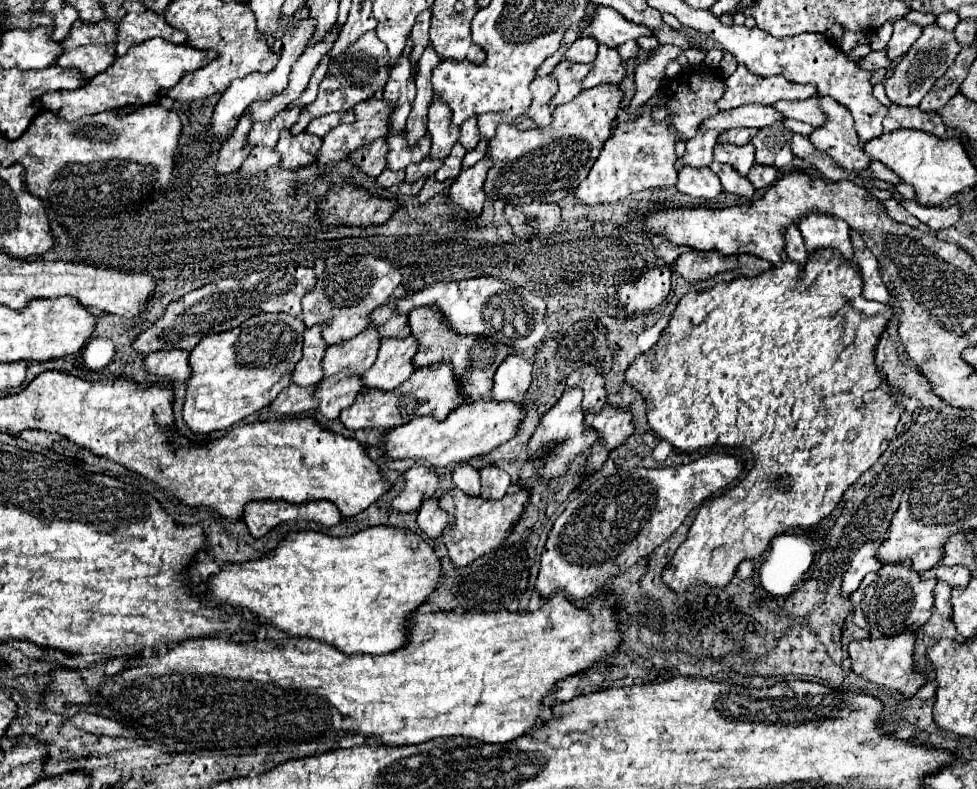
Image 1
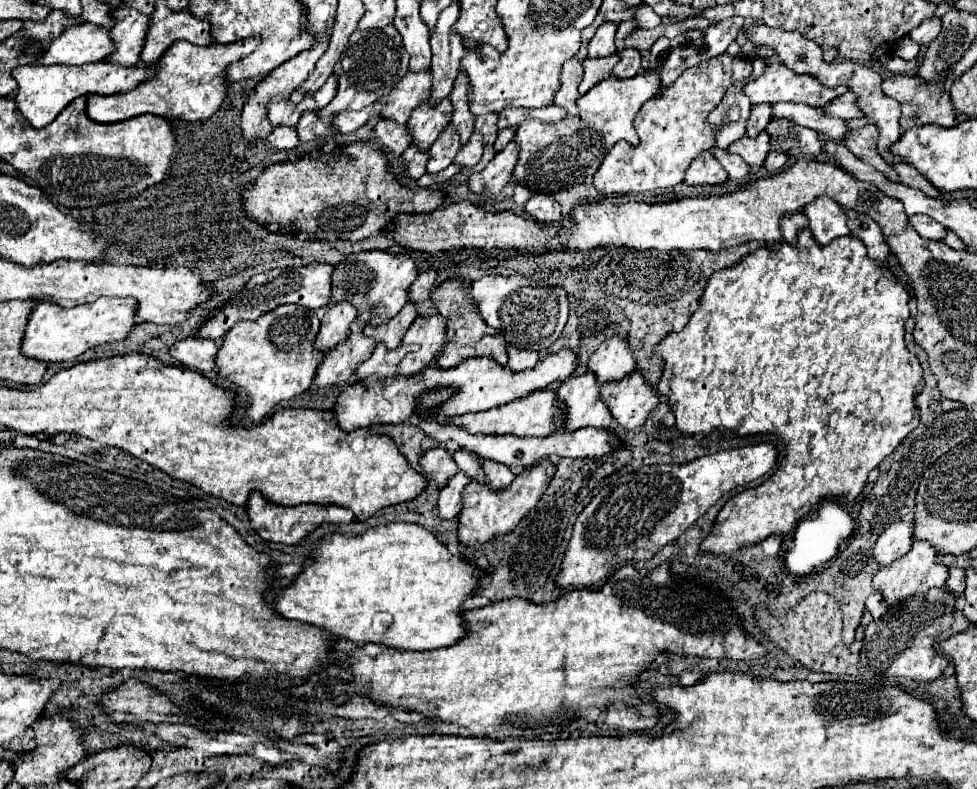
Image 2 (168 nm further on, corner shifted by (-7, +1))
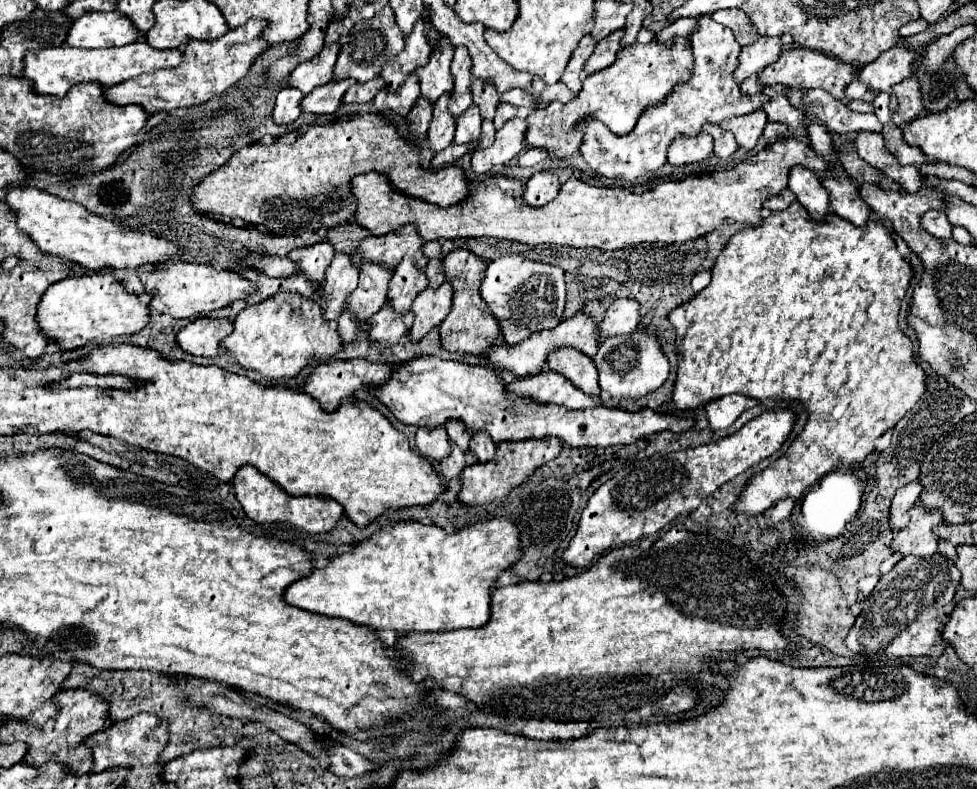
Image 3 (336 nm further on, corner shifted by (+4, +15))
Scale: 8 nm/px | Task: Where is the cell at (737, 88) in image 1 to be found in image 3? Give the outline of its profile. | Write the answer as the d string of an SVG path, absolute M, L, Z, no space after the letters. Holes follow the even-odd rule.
M797 47L791 51L783 51L777 63L771 63L769 67L765 67L759 73L759 81L761 85L785 85L791 89L825 89L829 91L833 97L837 99L845 99L845 87L857 79L857 67L855 65L847 65L843 61L839 61L837 57L829 57L821 51L813 51L813 49L805 49L805 47Z

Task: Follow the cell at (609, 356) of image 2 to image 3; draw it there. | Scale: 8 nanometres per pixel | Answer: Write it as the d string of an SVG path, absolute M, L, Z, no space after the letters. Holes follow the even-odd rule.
M615 299L599 325L601 339L613 337L613 335L629 335L631 331L635 331L641 321L639 311L641 311L641 305L635 299Z

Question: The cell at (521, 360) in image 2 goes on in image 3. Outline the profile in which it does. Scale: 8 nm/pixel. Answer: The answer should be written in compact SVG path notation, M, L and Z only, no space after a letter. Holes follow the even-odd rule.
M501 321L499 323L501 325L501 333L503 333L503 339L505 339L505 343L507 345L519 345L525 337L529 337L529 329L525 329L525 327L519 327L519 325L515 325L513 321Z

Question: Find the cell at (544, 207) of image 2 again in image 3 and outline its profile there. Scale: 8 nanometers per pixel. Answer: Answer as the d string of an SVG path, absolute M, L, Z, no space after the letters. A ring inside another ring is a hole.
M551 171L535 173L525 185L525 201L533 207L541 207L547 201L553 201L559 193L559 177Z

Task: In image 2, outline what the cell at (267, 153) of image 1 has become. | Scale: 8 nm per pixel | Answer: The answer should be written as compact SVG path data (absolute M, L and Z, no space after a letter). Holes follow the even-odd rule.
M276 127L270 135L268 135L268 143L270 147L274 147L276 151L286 151L286 149L294 149L300 145L296 129L292 127Z

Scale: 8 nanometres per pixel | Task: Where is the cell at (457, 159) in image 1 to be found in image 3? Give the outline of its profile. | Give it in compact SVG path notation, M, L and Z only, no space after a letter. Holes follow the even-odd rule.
M469 105L469 109L465 113L461 113L461 117L457 117L457 133L455 133L455 143L471 143L475 139L479 139L481 135L481 115L477 105Z

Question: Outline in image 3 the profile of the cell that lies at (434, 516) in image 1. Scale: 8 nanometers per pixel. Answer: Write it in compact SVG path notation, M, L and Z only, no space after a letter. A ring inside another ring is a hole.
M453 445L453 451L449 453L449 457L445 457L445 461L439 463L439 471L445 479L451 479L455 475L459 475L463 471L463 467L467 467L467 463L477 463L477 457L473 457L473 453L467 449L459 449L457 445Z

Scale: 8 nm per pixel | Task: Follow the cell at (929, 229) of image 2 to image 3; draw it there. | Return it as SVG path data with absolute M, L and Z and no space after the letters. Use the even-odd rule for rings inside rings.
M927 211L927 213L921 217L921 227L923 227L927 233L931 233L933 237L951 239L953 225L949 225L949 219L947 219L941 211Z

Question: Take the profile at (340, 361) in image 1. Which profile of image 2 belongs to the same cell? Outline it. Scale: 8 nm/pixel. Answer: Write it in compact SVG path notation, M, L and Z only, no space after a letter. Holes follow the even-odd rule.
M406 303L398 315L394 315L388 323L382 323L380 327L366 327L364 335L376 339L376 343L384 343L390 351L396 349L408 329L408 325L416 319L416 307L412 303Z

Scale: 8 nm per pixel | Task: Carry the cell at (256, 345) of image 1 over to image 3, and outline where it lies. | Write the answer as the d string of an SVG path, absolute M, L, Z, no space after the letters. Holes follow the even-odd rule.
M275 293L261 303L249 305L239 311L233 325L233 333L225 337L221 345L225 345L227 353L235 357L241 367L261 371L261 375L269 379L295 377L311 359L325 361L343 349L337 321L327 321L321 305L299 293Z

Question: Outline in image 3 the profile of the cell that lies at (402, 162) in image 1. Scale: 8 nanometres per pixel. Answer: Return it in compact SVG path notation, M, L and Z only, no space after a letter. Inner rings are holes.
M439 33L439 35L441 35L439 47L431 53L429 63L423 65L421 69L415 69L415 73L419 75L419 81L421 81L421 95L433 103L443 93L453 89L453 75L449 71L449 65L453 59L453 45L443 33Z

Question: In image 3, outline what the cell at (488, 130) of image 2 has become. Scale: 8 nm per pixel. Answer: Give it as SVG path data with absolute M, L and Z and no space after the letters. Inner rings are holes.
M475 79L473 85L471 85L471 91L473 91L473 103L481 109L481 117L483 119L493 119L495 109L499 105L497 89L493 89L493 85L489 85L489 83L483 83L483 81Z

